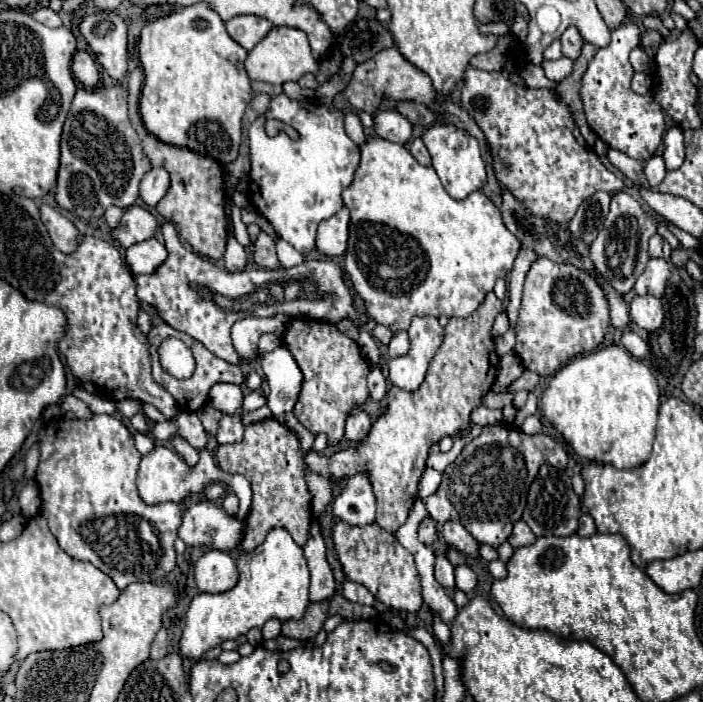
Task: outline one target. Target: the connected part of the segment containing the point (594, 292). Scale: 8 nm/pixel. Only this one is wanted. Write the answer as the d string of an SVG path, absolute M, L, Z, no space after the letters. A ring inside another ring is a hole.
M537 258L523 286L523 302L517 322L515 354L527 370L535 370L539 376L553 376L575 356L593 352L605 340L605 332L611 326L609 304L605 292L591 274L579 270L573 264L551 262L549 258ZM559 280L559 294L557 294Z

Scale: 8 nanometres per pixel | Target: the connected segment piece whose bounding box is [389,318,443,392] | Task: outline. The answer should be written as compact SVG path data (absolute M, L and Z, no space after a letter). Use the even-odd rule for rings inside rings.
M415 318L407 330L411 336L411 350L405 358L389 362L389 378L403 390L417 390L427 374L429 360L443 342L443 328L437 318Z

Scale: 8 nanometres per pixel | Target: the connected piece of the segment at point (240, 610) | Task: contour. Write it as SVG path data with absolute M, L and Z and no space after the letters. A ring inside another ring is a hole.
M273 528L263 544L249 554L241 554L237 568L239 582L235 588L221 594L197 594L193 598L179 642L185 658L199 660L223 640L235 640L251 628L261 628L271 618L281 622L303 618L309 604L309 568L303 548L293 542L285 528Z

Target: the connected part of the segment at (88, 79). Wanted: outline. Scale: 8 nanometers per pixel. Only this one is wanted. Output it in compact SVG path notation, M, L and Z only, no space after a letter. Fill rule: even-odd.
M75 52L73 64L71 64L73 76L87 88L93 90L97 86L97 64L87 52Z

